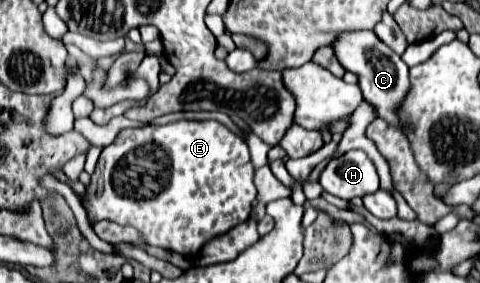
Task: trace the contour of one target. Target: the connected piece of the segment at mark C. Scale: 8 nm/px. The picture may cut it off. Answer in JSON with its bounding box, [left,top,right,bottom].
[331,30,409,128]

